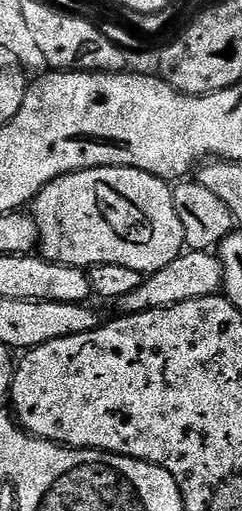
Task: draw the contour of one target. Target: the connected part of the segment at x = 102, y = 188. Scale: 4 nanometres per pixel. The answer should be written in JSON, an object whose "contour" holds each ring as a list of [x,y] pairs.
{"contour":[[[87,168],[81,172],[71,172],[65,176],[54,178],[43,188],[30,205],[30,215],[36,224],[38,239],[38,252],[45,260],[52,260],[56,264],[69,264],[75,268],[85,270],[95,268],[98,264],[113,264],[114,266],[130,266],[130,270],[138,270],[145,274],[151,274],[162,270],[162,266],[170,266],[174,258],[185,251],[184,231],[182,230],[182,218],[178,218],[178,210],[174,210],[174,198],[169,181],[160,180],[154,174],[146,174],[137,168]]]}

